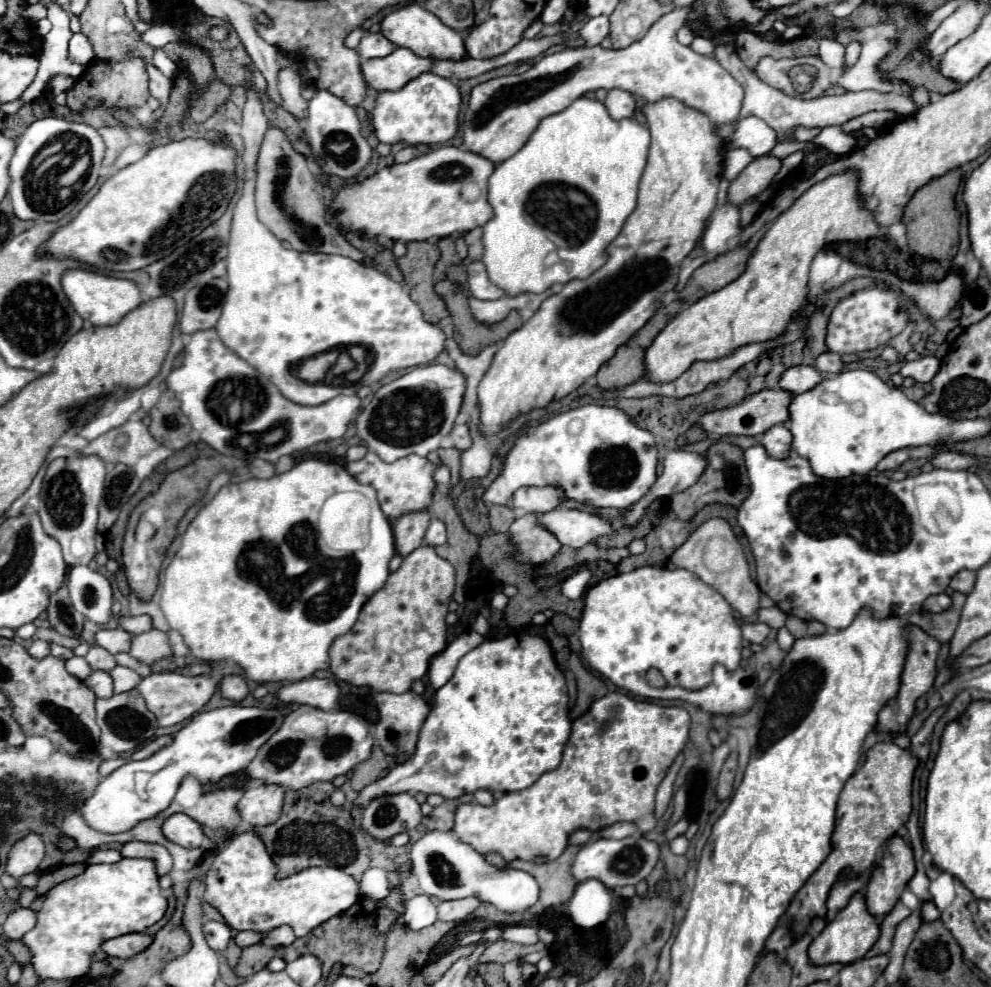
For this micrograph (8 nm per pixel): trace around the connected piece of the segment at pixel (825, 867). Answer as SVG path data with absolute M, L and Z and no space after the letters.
M879 741L867 751L865 765L851 775L845 783L839 803L837 803L837 821L831 839L831 853L825 863L807 879L807 883L799 889L795 899L791 901L787 915L793 925L795 937L801 937L811 917L823 917L827 913L825 901L831 885L839 879L845 867L851 867L853 873L865 873L875 861L885 843L899 831L901 825L907 823L911 815L911 783L913 773L917 769L919 759L907 749L897 747L891 741Z

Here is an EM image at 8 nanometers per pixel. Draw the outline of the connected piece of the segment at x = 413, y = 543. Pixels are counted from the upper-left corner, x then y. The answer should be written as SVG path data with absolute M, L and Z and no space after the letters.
M413 511L409 515L401 515L393 521L395 547L399 555L409 555L423 543L425 531L429 527L429 511Z

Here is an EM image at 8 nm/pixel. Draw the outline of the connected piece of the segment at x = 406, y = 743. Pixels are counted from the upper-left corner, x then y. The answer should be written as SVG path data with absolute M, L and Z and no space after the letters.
M413 691L395 695L395 693L377 693L375 703L379 709L379 723L375 725L375 741L385 751L385 755L395 757L395 763L405 763L413 757L413 751L417 747L419 731L425 723L425 717L429 715L429 705L423 697L415 695Z

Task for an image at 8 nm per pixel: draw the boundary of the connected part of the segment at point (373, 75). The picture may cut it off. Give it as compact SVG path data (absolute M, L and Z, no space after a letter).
M399 47L387 57L367 59L361 69L369 87L377 91L397 91L411 79L427 73L433 63L433 57L419 57L413 51Z

